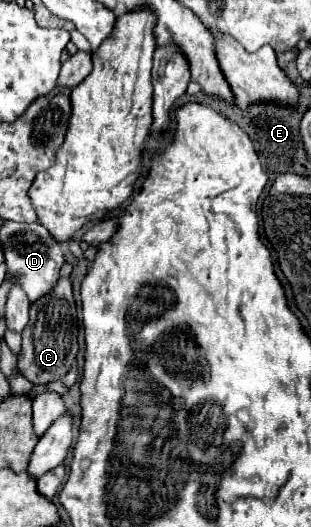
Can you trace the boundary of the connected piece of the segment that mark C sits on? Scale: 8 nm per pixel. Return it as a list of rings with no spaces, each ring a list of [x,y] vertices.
[[[60,278],[56,290],[48,292],[42,302],[42,324],[34,320],[22,332],[22,352],[18,354],[18,370],[24,378],[34,384],[46,384],[60,380],[68,374],[78,354],[78,324],[76,324],[76,302],[72,296],[72,286],[68,278]]]

